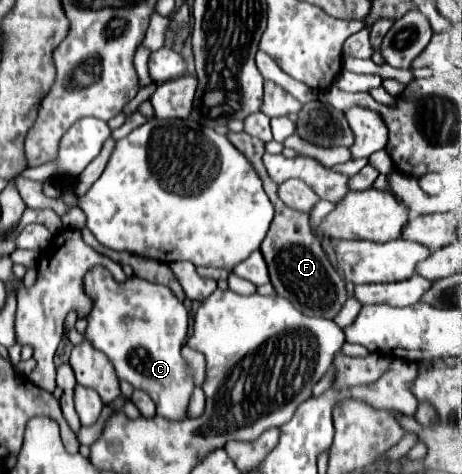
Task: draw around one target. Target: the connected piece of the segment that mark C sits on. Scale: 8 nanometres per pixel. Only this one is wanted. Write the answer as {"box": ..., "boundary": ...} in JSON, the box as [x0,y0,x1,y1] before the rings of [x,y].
{"box":[83,266,193,420],"boundary":[[[93,266],[85,274],[83,288],[93,300],[85,340],[111,358],[119,380],[131,382],[137,390],[153,398],[159,416],[169,420],[187,418],[185,410],[193,382],[187,378],[187,366],[181,358],[181,346],[185,344],[189,326],[189,314],[183,302],[179,302],[169,288],[137,276],[117,282],[103,266]]]}

